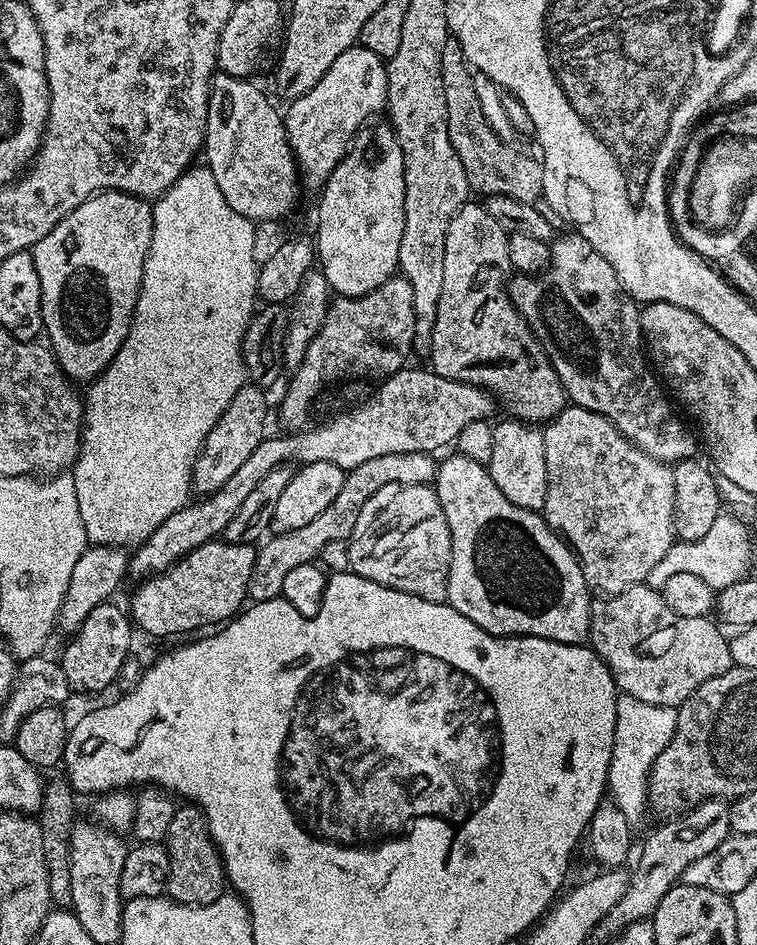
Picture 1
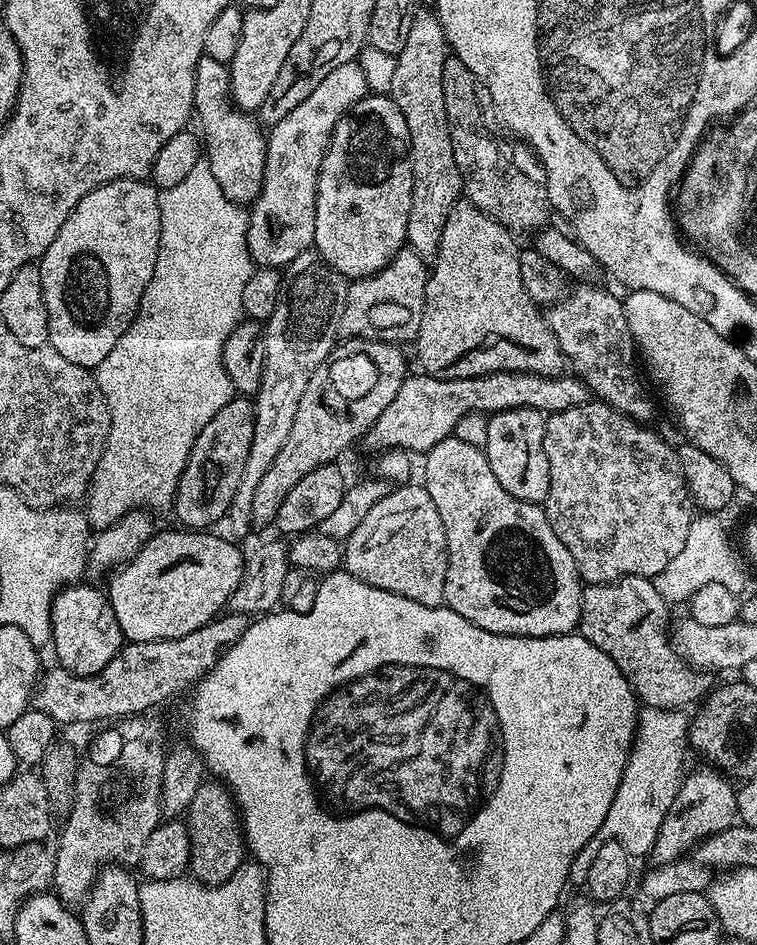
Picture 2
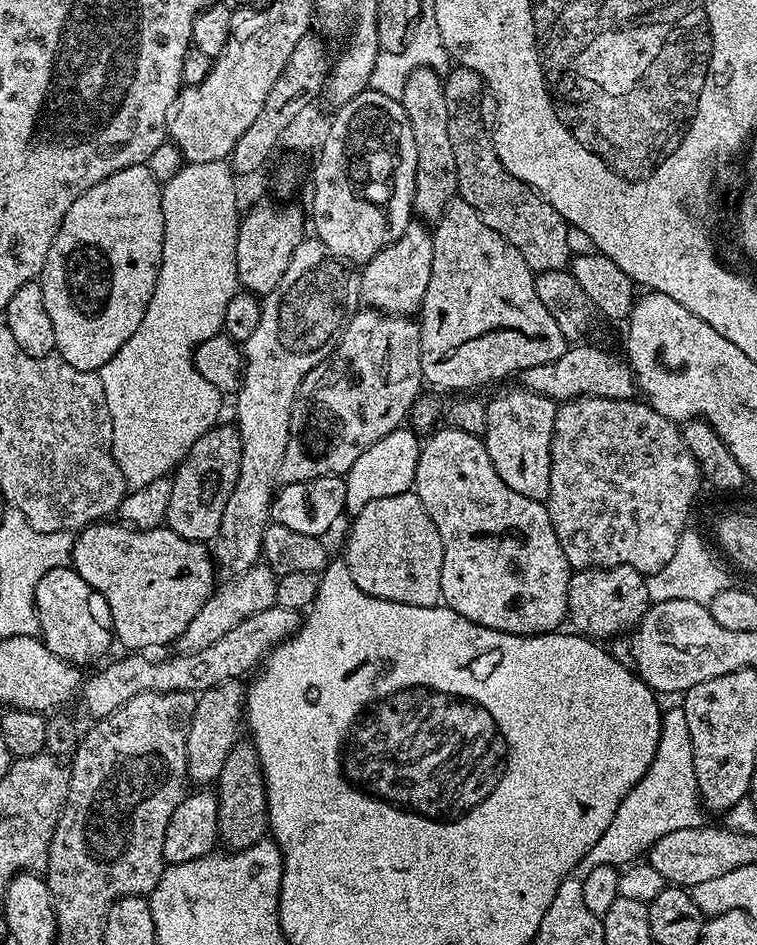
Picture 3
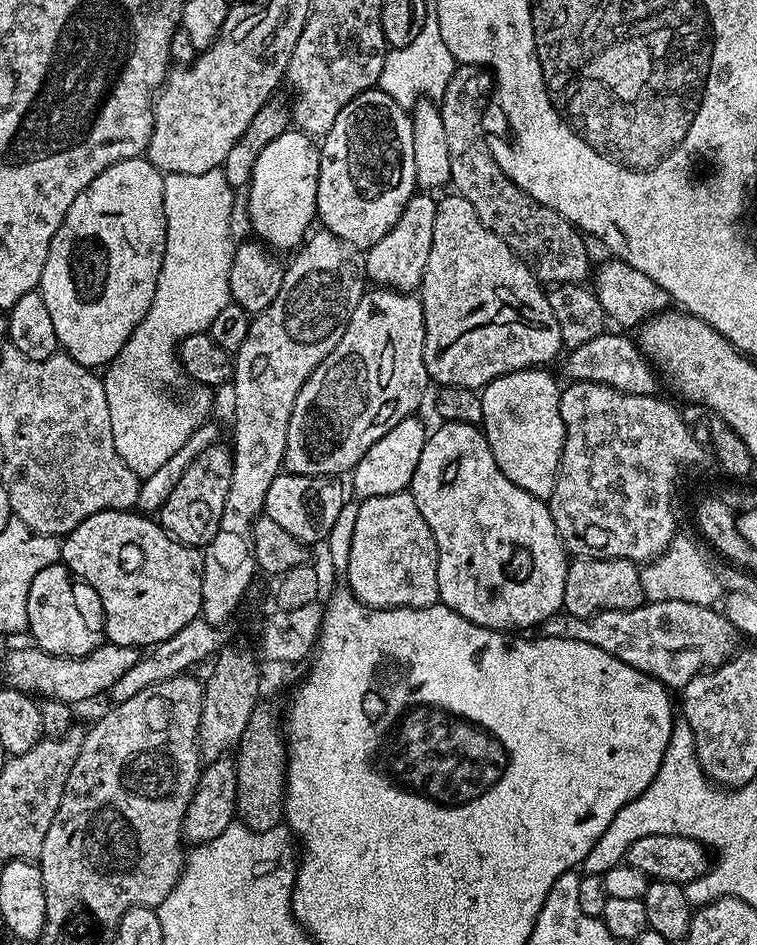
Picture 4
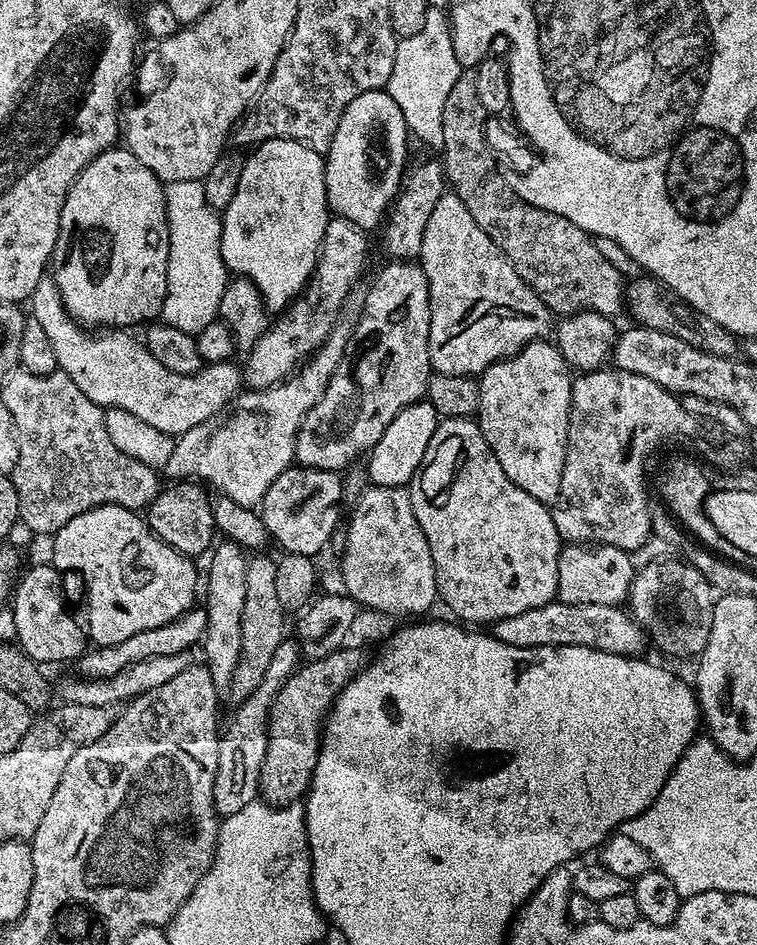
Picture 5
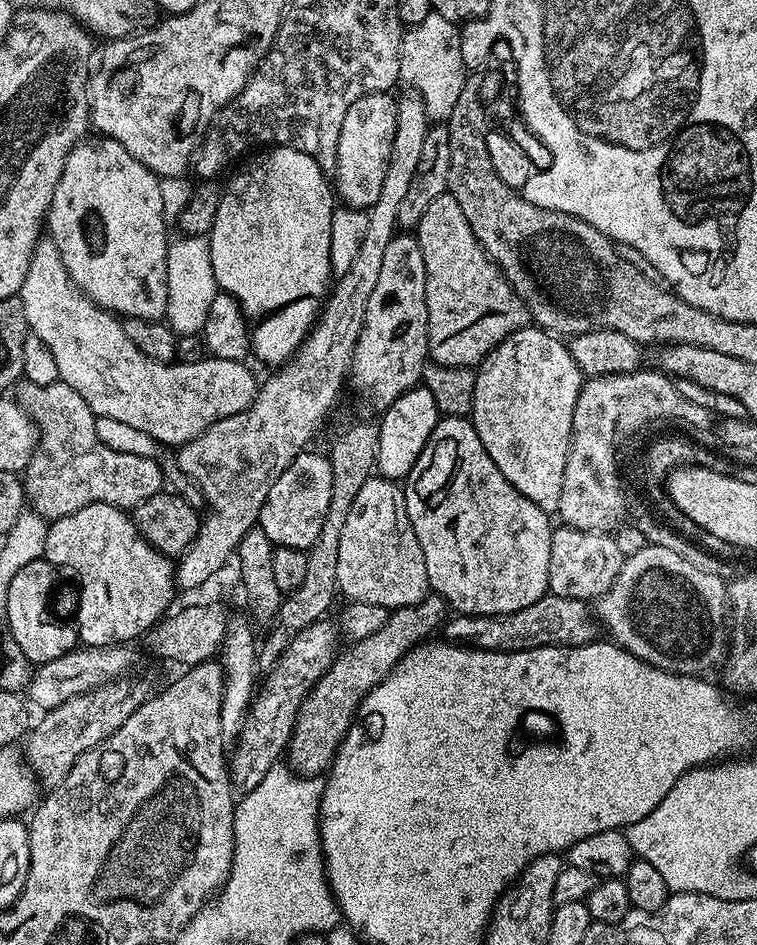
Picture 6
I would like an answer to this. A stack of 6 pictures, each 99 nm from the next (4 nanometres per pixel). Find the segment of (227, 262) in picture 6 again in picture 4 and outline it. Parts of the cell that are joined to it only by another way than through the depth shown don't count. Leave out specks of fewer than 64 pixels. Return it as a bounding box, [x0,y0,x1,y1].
[246,130,319,250]

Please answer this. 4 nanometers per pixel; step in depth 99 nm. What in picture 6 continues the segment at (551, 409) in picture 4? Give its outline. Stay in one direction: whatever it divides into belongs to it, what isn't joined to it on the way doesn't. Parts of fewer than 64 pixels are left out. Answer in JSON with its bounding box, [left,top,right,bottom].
[471,326,585,514]

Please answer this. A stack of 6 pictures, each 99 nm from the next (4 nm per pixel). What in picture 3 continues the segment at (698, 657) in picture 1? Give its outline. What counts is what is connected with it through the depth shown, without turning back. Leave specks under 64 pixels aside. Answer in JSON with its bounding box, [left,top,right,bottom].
[567,564,650,642]

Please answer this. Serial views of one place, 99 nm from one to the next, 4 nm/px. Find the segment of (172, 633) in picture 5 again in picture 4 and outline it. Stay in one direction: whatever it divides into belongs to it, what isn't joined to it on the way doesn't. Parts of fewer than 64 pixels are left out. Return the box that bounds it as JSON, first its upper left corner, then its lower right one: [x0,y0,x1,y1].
[2,642,142,706]

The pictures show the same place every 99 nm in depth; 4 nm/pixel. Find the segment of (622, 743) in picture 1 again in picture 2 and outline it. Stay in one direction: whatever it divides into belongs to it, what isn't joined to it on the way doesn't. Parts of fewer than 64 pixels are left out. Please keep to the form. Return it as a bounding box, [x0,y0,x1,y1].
[599,706,689,858]

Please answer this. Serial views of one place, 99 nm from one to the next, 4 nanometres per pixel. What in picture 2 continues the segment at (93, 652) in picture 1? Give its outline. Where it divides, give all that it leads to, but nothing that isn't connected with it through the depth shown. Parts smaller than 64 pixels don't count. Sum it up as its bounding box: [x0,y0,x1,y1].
[52,582,126,676]

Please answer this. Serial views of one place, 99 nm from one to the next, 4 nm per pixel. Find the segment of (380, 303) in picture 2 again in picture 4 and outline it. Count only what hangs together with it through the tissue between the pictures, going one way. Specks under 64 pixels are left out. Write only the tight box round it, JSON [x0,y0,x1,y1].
[364,194,437,293]

